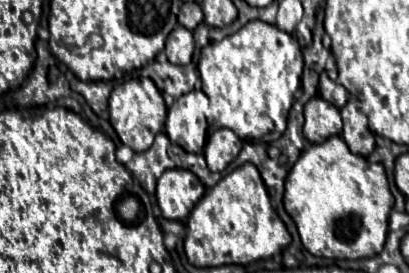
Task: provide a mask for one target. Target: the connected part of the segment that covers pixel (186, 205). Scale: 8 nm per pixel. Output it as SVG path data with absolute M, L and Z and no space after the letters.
M169 170L157 182L157 204L163 218L185 220L197 200L203 196L205 186L189 170Z

